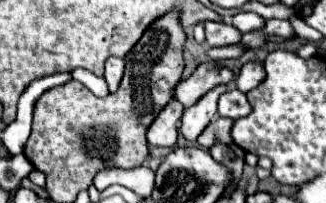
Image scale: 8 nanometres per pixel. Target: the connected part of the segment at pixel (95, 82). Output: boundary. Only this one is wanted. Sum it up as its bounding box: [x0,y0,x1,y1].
[71,69,109,97]

